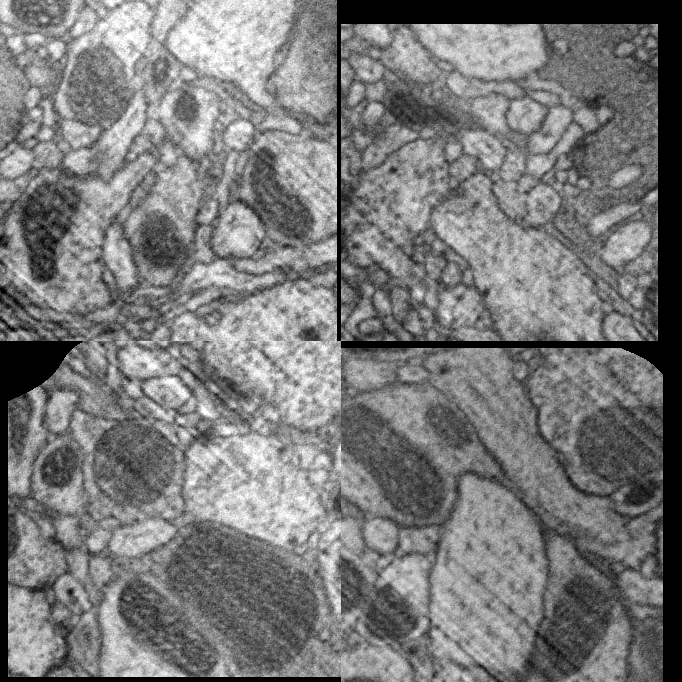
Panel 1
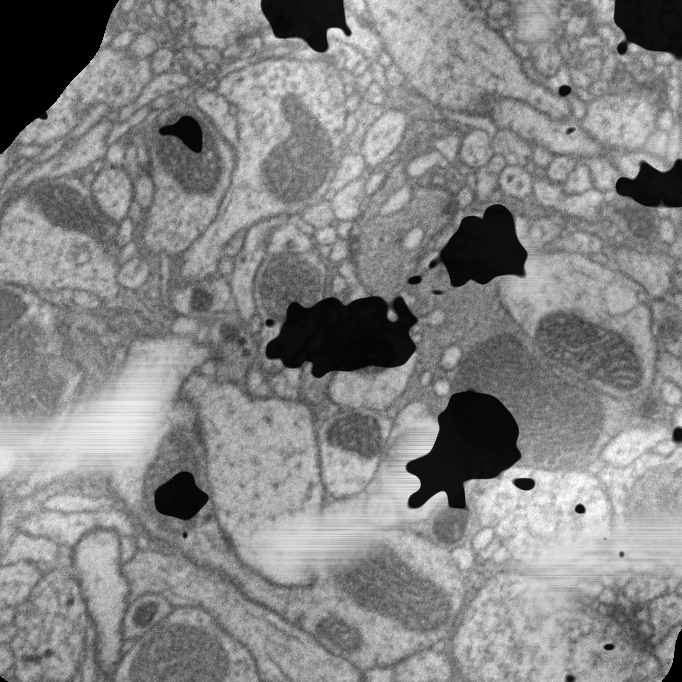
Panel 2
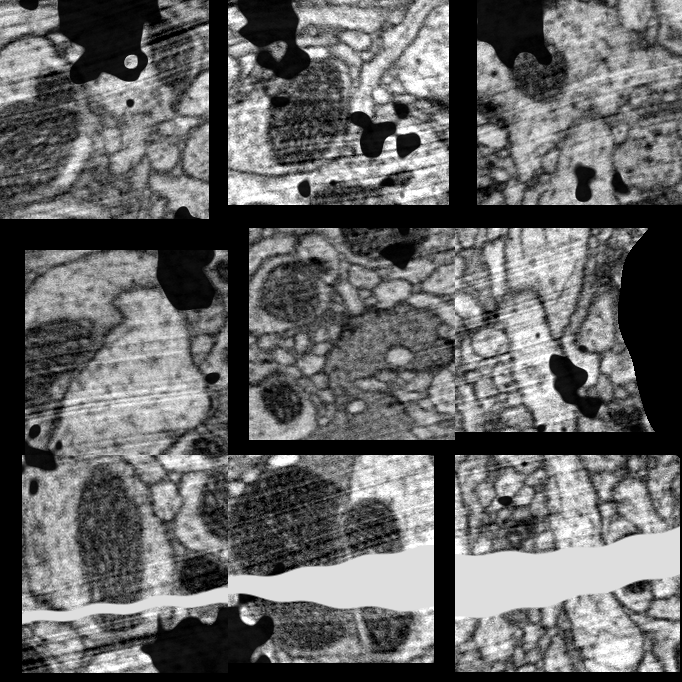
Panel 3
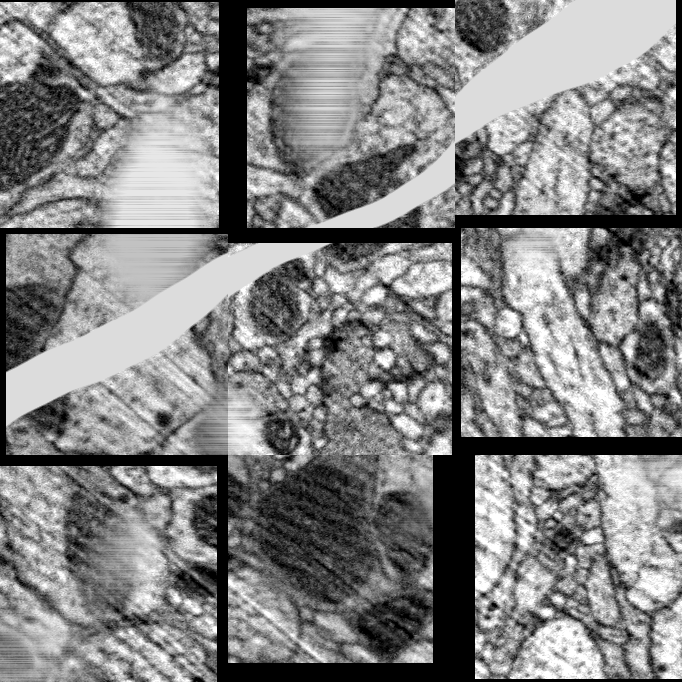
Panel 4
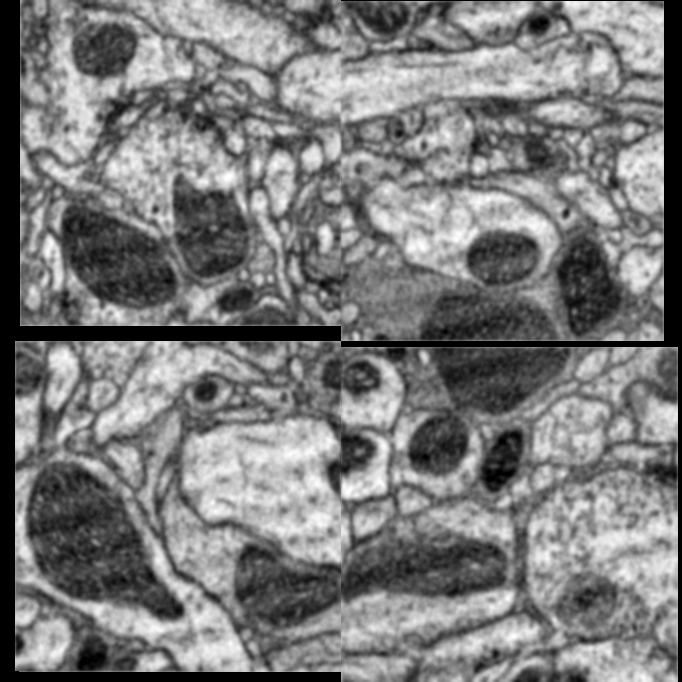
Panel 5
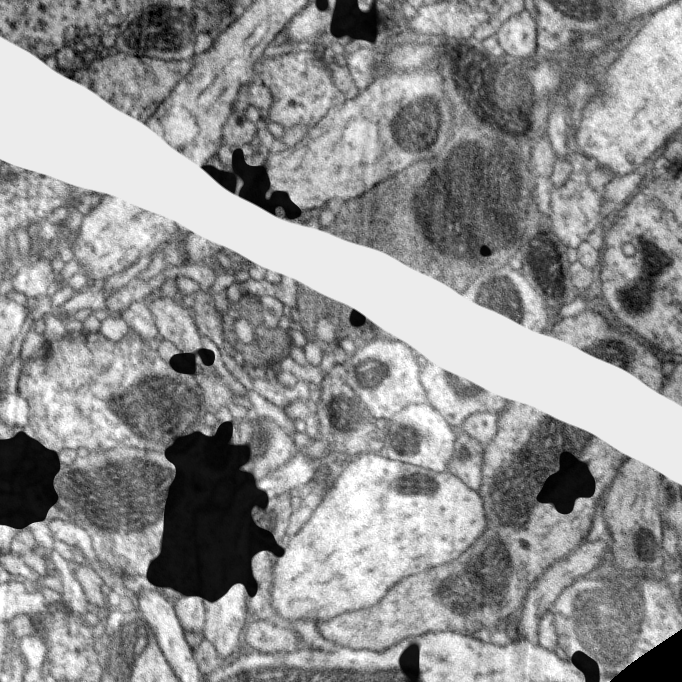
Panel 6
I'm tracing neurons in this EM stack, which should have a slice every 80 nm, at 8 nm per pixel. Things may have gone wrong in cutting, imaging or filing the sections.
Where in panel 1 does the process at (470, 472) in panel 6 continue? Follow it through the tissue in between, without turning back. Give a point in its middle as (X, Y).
(425, 540)

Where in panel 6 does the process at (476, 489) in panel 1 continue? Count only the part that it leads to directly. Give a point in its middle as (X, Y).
(384, 520)

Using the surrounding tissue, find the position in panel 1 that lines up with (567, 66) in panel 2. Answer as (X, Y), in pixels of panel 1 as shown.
(435, 263)

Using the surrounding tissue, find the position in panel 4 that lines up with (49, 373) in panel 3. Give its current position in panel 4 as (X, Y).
(22, 335)

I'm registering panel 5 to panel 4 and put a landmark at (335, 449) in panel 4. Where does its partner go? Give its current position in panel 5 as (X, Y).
(369, 320)

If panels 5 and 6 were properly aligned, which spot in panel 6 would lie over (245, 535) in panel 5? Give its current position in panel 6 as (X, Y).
(405, 578)

